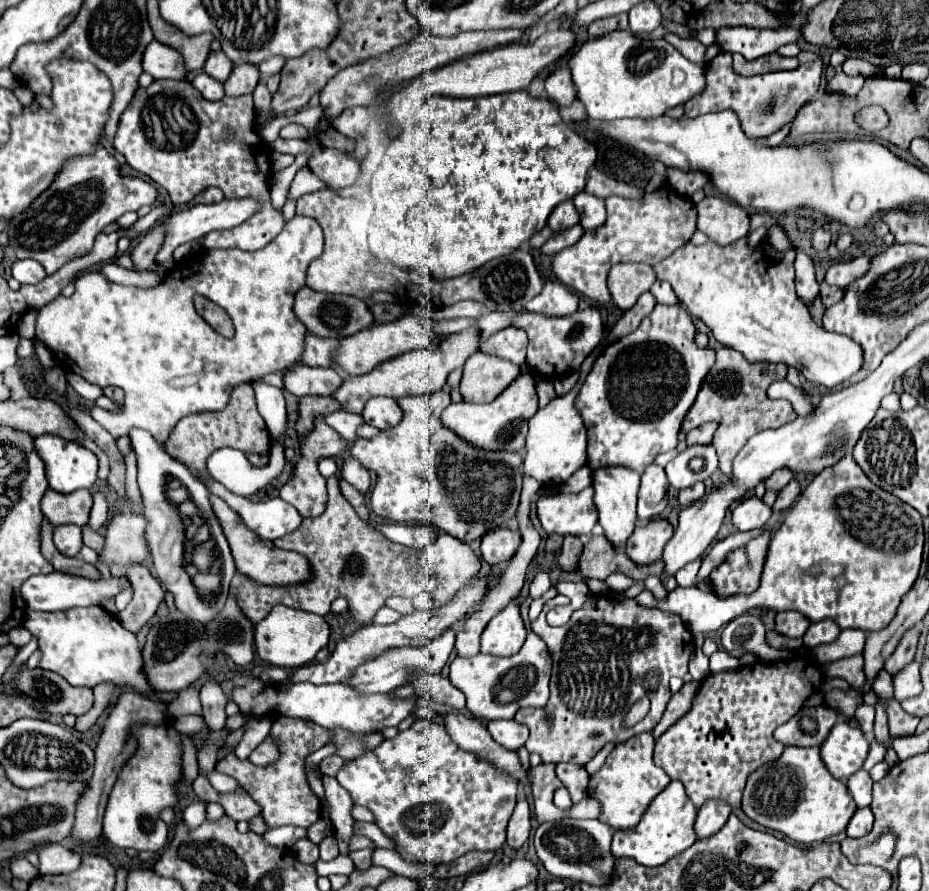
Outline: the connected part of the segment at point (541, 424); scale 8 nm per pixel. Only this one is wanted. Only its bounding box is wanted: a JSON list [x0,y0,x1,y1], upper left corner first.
[524,330,608,485]

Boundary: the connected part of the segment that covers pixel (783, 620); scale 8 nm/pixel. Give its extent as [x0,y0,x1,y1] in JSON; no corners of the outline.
[774,611,810,639]

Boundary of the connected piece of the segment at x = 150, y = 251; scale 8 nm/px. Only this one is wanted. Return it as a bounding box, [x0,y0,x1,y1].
[132,223,166,271]

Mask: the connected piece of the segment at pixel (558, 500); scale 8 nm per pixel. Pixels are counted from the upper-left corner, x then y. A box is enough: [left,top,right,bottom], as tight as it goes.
[538,489,598,535]

